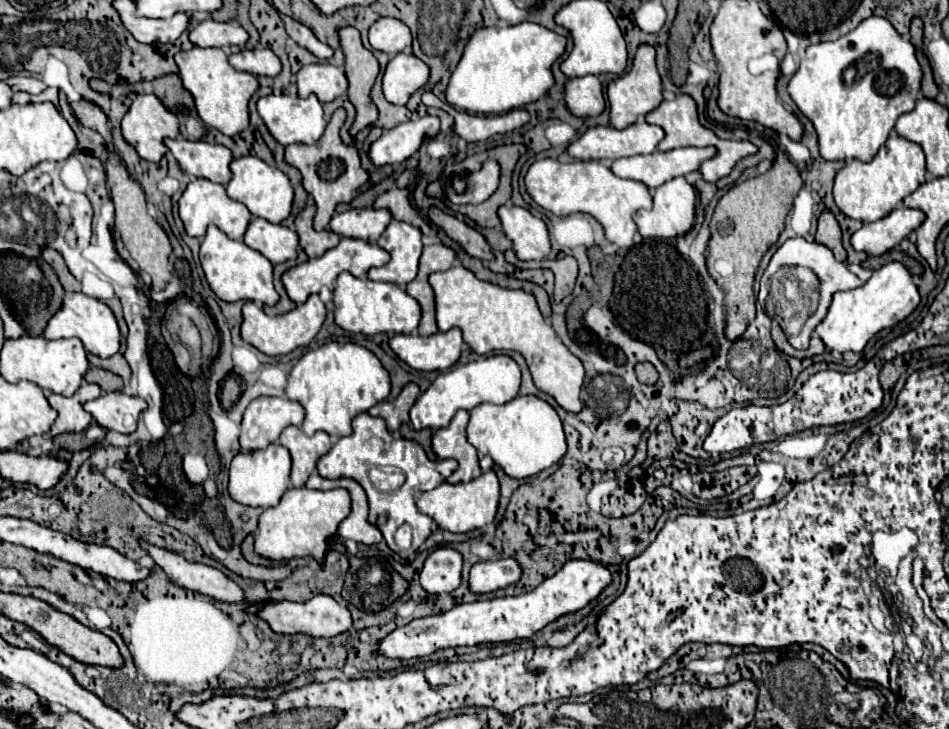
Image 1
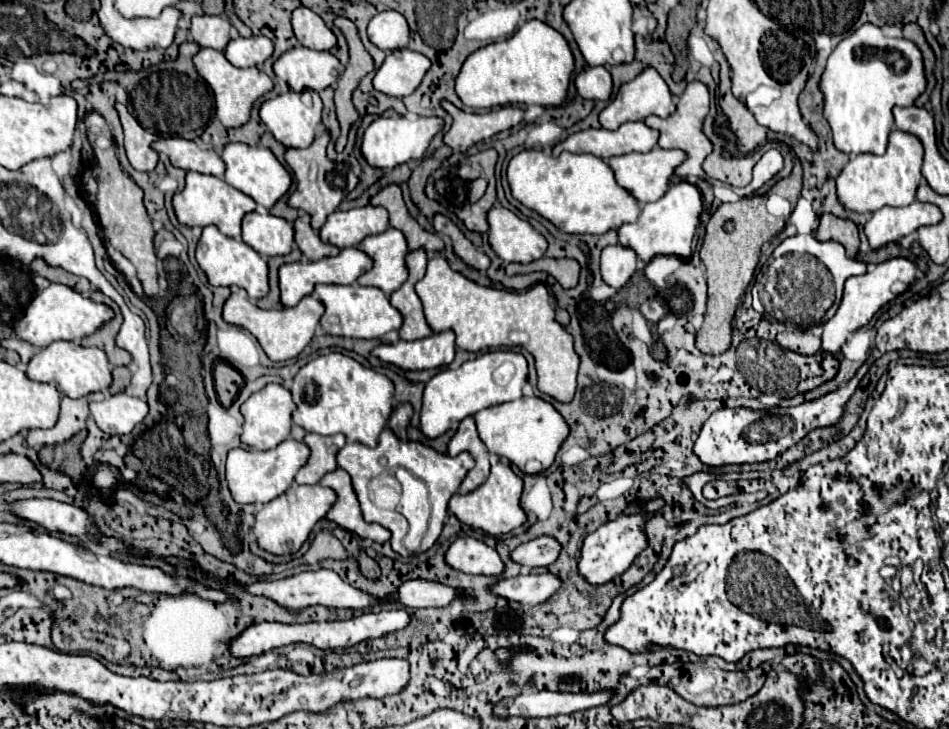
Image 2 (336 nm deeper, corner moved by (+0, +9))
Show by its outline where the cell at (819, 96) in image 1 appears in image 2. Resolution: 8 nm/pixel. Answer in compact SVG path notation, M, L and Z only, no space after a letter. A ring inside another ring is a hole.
M866 23L850 37L838 43L828 57L826 71L820 81L824 93L824 117L828 119L834 135L834 145L844 153L874 153L884 155L888 135L894 125L894 107L910 107L926 89L924 65L918 47L908 39L886 37L880 27ZM872 47L874 55L868 59L866 49ZM884 51L898 51L900 61L886 63Z

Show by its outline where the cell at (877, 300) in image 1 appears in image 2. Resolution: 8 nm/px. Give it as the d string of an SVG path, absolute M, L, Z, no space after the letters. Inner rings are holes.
M896 257L896 259L888 259L884 263L878 263L878 265L872 265L864 275L860 277L850 277L844 285L844 297L842 297L842 303L836 311L836 315L824 325L824 333L822 333L822 349L826 353L840 353L840 347L846 343L848 335L860 327L864 327L872 317L874 313L886 305L888 301L892 301L896 295L894 295L894 285L896 283L904 283L904 287L908 287L916 277L916 265L908 259L902 259L902 257Z

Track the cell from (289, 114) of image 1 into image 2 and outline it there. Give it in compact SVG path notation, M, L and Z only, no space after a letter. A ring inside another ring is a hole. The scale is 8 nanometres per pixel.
M288 91L284 95L266 101L260 109L260 119L264 121L264 125L276 137L276 141L280 141L288 149L290 147L304 149L314 141L314 131L320 123L320 115L322 115L322 99L318 97L316 91L304 91L304 93Z

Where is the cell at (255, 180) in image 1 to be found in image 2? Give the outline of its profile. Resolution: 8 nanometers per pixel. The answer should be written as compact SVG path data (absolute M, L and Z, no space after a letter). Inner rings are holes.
M226 143L224 151L222 151L222 161L226 163L224 181L228 185L236 187L238 191L246 193L248 197L252 197L264 209L270 209L290 189L290 183L292 183L290 173L272 155L272 151L262 147L262 145L250 147L250 145L244 145L244 143Z

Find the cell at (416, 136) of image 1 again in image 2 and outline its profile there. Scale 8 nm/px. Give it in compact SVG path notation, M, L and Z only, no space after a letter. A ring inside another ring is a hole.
M378 117L370 127L364 131L362 137L362 155L368 161L368 165L378 169L394 169L396 165L402 165L412 159L422 159L432 137L442 131L444 121L440 117Z

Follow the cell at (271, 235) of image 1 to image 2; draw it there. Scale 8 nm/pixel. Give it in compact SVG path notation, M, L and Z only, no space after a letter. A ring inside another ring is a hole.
M254 211L242 219L242 241L262 257L286 255L294 243L294 229L282 217Z

